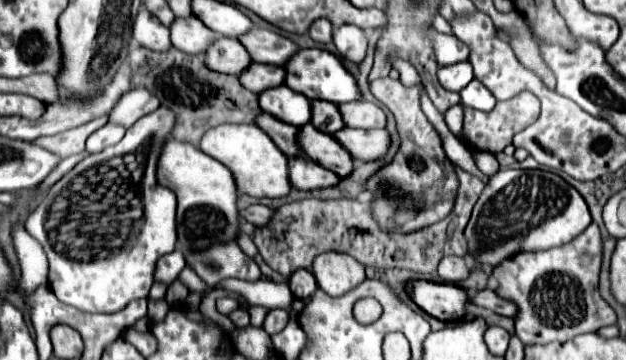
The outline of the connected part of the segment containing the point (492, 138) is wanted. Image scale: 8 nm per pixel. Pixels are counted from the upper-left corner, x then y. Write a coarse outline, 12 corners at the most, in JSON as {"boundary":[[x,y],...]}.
{"boundary":[[533,93],[481,113],[462,105],[460,140],[499,153],[539,117]]}

